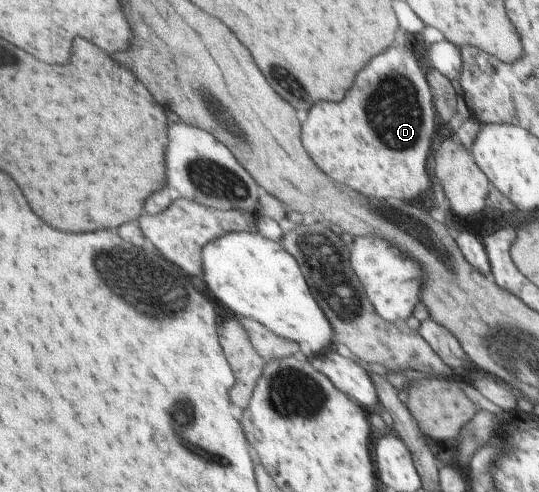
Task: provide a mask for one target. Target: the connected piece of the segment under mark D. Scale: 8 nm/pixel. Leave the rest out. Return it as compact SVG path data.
M394 47L386 49L376 57L376 61L372 61L372 65L368 65L368 69L364 69L364 73L360 73L360 77L356 77L352 89L344 93L342 101L320 101L310 107L300 128L303 149L311 161L316 161L324 175L340 181L341 186L352 187L361 196L392 204L412 202L414 197L430 187L426 159L430 151L430 133L434 131L435 94L426 80L412 55Z

